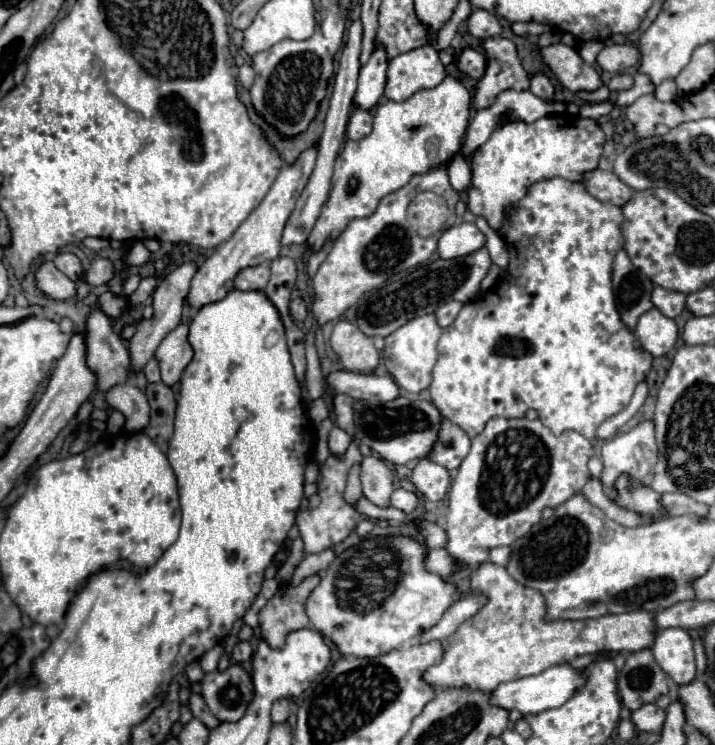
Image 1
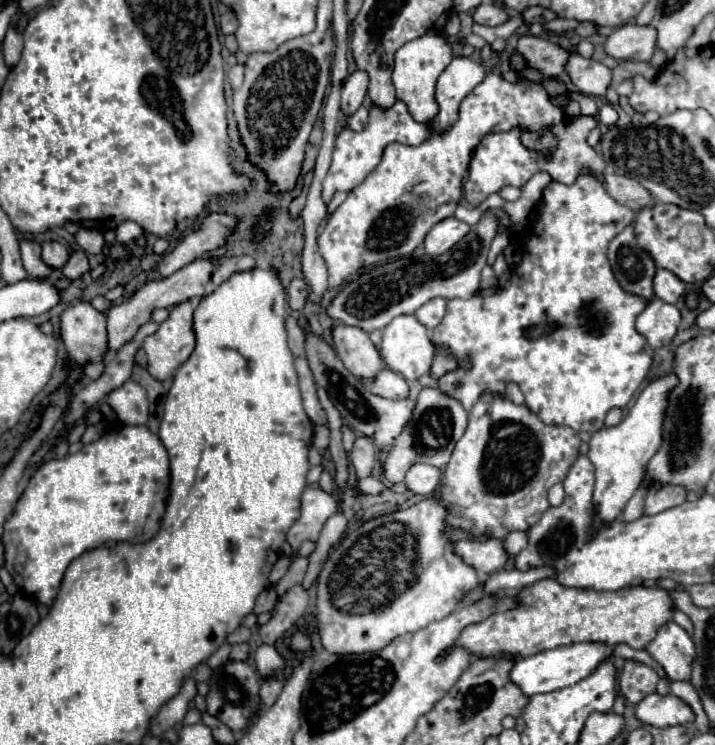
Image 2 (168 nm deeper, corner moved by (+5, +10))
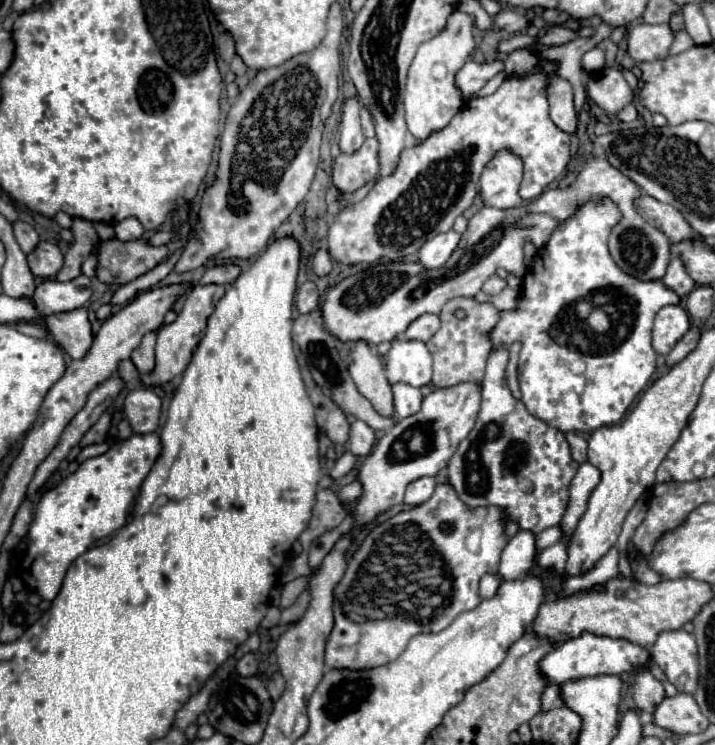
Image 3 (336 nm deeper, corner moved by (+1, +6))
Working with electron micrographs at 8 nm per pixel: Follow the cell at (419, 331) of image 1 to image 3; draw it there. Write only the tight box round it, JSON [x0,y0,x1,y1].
[386,336,432,386]

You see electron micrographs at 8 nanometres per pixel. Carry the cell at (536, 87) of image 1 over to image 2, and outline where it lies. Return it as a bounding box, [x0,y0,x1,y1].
[518,36,570,78]

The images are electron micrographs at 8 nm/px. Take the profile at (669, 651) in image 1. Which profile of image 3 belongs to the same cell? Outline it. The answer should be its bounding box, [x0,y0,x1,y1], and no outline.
[650,630,698,694]

